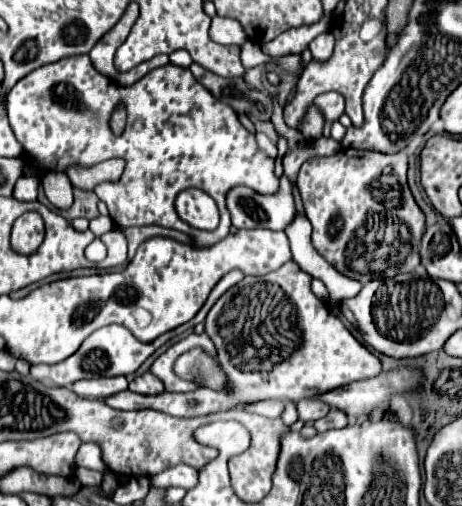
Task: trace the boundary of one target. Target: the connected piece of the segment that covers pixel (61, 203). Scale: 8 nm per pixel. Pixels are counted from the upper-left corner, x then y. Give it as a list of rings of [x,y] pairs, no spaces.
[[[49,171],[43,179],[43,189],[49,203],[57,209],[68,209],[73,204],[73,185],[61,171]]]

